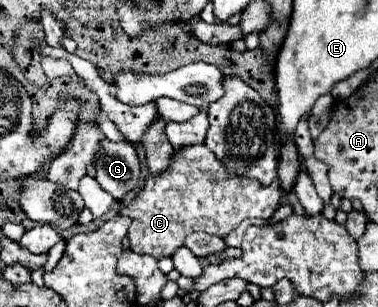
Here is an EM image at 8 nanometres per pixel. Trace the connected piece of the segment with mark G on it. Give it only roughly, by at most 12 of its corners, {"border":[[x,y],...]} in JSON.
{"border":[[101,141],[97,181],[115,199],[139,185],[133,145]]}

